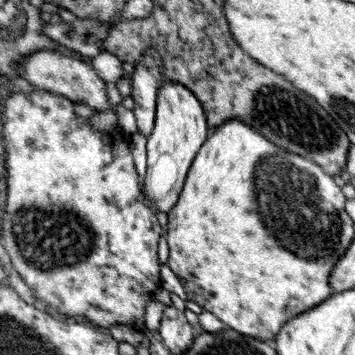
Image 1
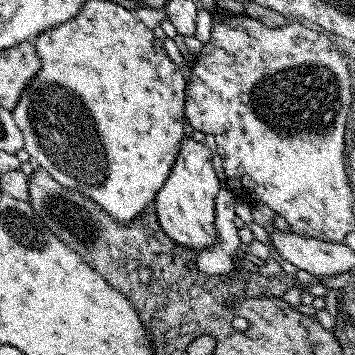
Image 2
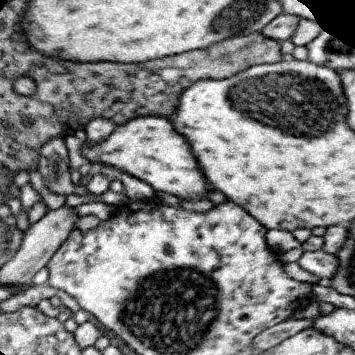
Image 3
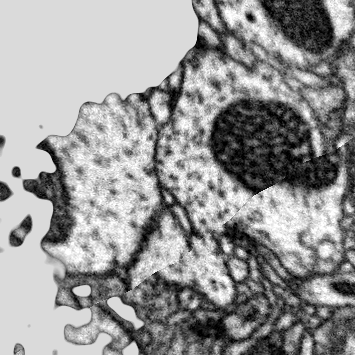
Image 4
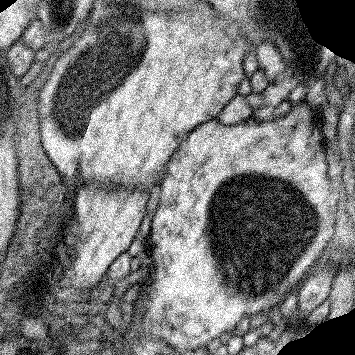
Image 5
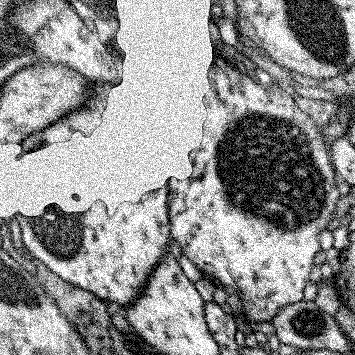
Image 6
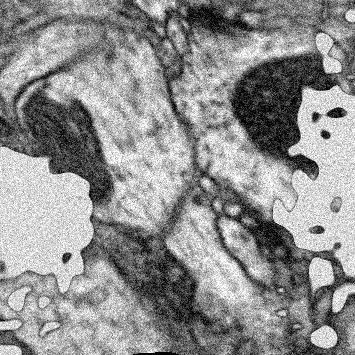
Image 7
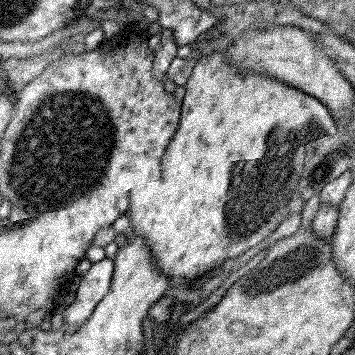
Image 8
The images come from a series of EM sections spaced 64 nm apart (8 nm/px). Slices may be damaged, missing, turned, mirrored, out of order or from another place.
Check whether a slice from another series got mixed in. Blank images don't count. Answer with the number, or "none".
none

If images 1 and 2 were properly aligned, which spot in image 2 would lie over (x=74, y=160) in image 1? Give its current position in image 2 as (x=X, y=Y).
(x=281, y=171)

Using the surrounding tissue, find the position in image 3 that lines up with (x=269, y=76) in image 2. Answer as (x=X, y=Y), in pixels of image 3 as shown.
(x=215, y=307)

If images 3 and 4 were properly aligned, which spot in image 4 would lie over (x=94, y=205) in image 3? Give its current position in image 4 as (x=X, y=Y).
(x=255, y=260)

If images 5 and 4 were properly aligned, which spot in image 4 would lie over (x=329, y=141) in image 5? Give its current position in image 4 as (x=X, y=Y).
(x=223, y=49)

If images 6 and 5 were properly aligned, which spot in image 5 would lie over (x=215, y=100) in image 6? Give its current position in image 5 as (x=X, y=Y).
(x=270, y=150)

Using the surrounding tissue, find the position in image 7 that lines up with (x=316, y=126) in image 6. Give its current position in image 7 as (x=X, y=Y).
(x=345, y=52)

